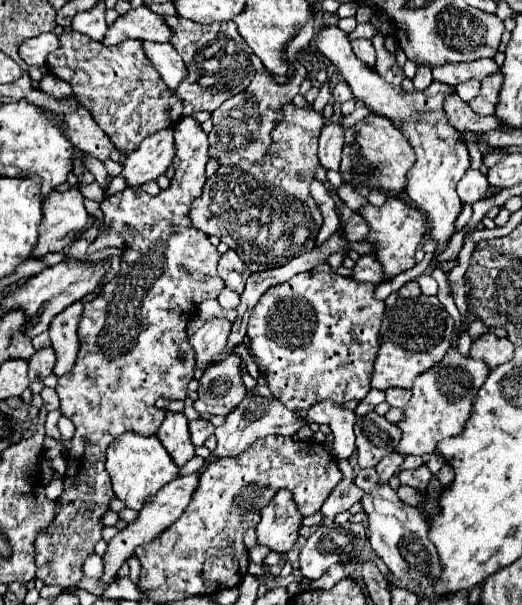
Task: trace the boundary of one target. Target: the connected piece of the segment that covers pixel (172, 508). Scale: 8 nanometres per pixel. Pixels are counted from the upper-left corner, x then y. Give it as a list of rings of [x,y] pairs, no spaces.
[[[200,471],[192,473],[192,475],[184,475],[178,477],[178,481],[170,481],[170,485],[164,485],[164,489],[158,491],[158,495],[150,497],[150,501],[146,503],[146,507],[142,507],[142,511],[138,513],[138,519],[134,523],[130,523],[124,531],[120,531],[110,543],[108,543],[108,551],[104,555],[104,583],[112,583],[116,579],[116,571],[120,569],[120,565],[134,555],[134,549],[138,545],[144,545],[148,541],[152,541],[154,537],[158,537],[158,533],[162,533],[166,527],[170,527],[186,509],[186,505],[192,499],[194,489],[198,487],[200,481]]]

